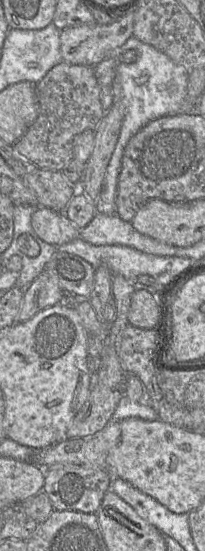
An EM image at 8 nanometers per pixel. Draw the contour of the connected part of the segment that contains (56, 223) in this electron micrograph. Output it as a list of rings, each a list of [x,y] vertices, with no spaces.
[[[38,206],[31,218],[35,234],[44,242],[61,246],[80,237],[80,230],[65,215],[52,209]]]

